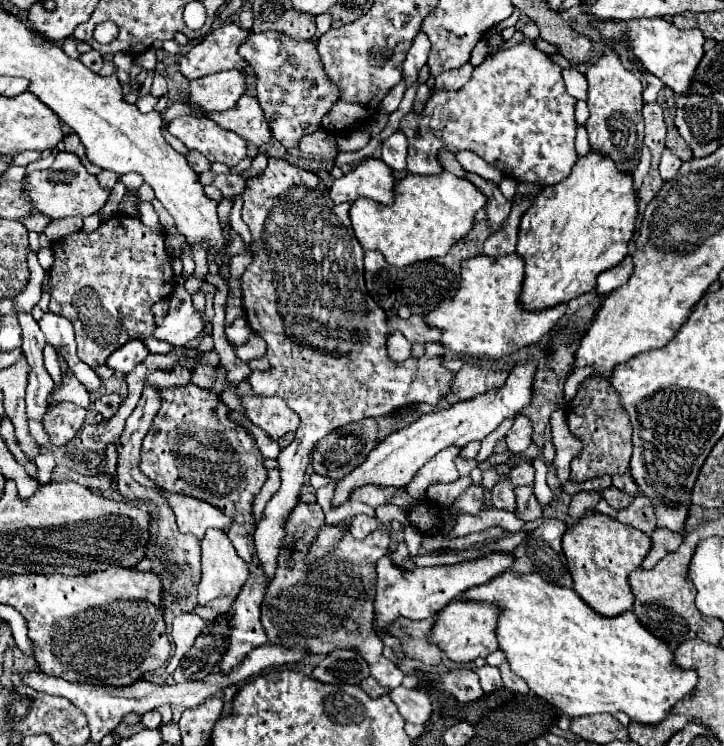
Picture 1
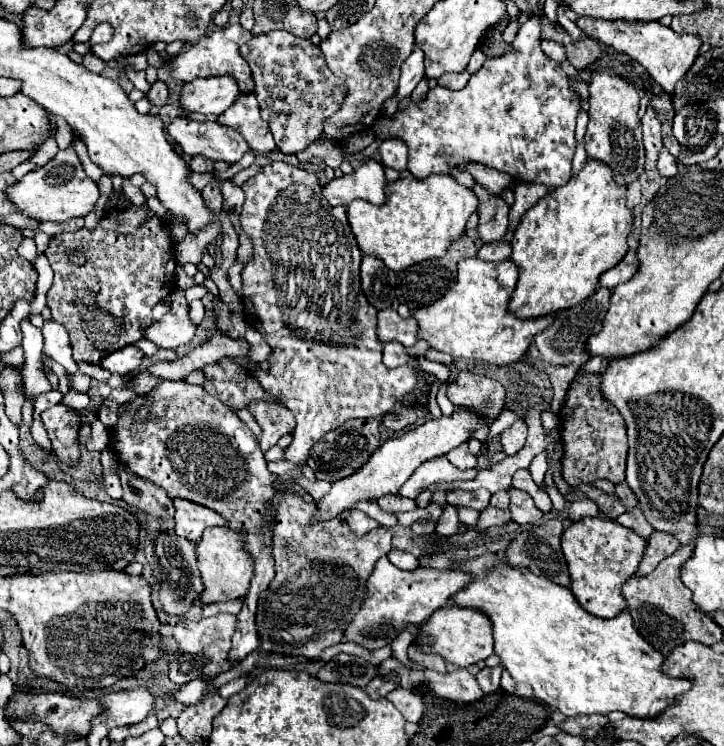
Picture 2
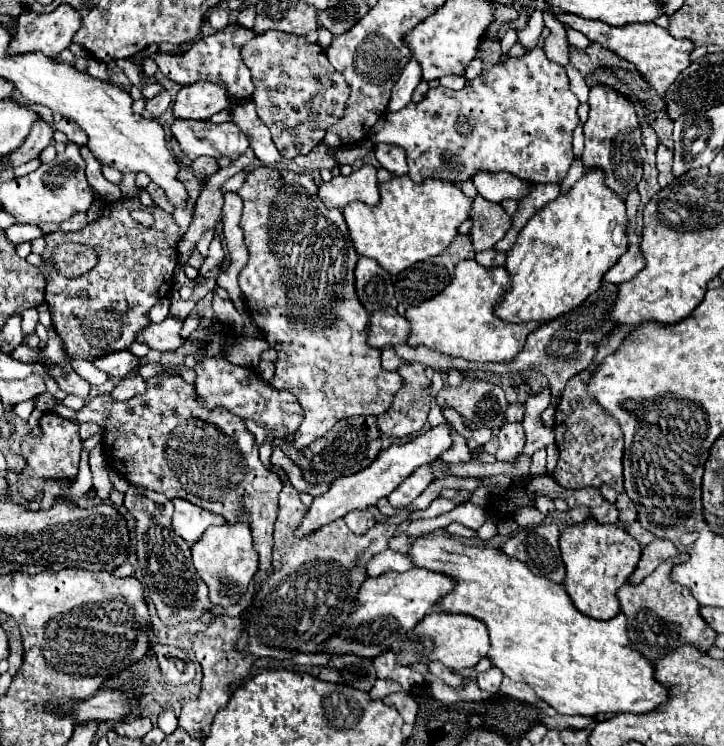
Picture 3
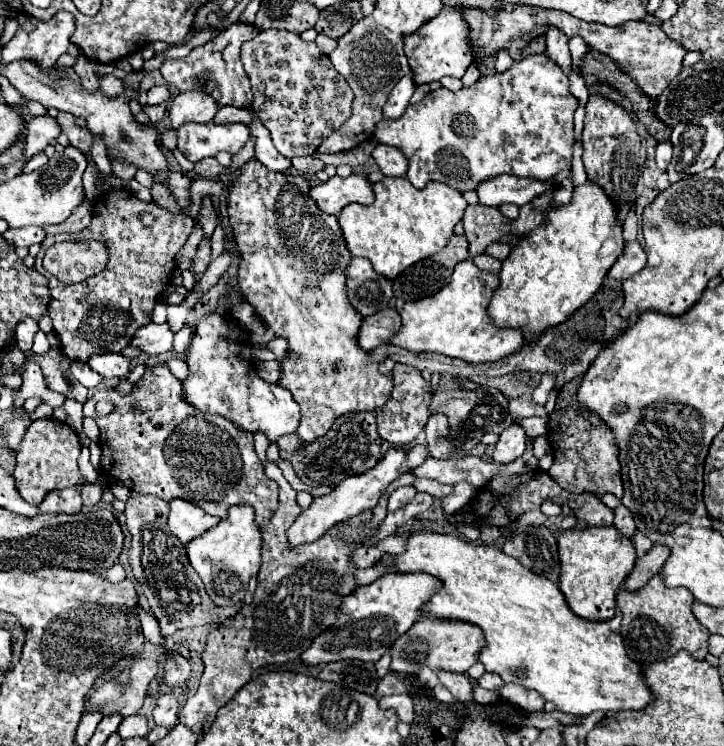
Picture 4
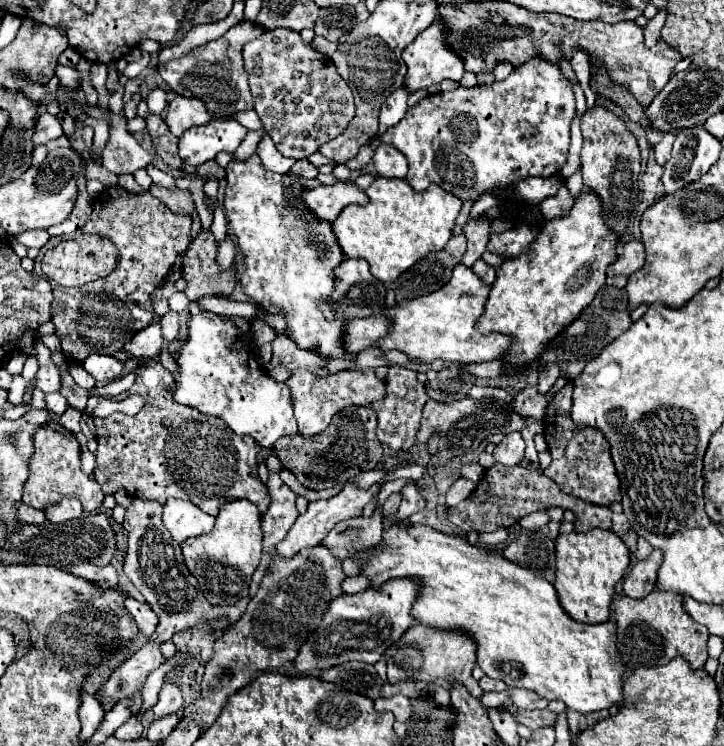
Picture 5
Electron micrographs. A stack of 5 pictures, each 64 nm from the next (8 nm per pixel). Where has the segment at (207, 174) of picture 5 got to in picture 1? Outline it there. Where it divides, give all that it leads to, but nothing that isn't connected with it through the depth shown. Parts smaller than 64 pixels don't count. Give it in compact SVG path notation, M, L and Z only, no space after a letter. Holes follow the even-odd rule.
M190 150L188 154L186 154L186 160L188 160L188 164L190 164L190 168L194 170L194 172L206 172L208 168L210 168L210 162L200 154L200 152L194 152L194 150Z

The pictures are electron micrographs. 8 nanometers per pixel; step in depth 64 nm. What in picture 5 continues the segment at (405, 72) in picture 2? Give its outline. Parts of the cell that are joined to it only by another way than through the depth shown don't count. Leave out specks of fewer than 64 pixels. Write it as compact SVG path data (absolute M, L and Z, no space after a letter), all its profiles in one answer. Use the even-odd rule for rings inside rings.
M400 86L400 88L396 88L396 90L386 98L386 102L384 102L382 110L380 110L380 128L378 128L378 134L382 134L386 128L398 124L398 122L404 118L406 108L408 108L408 106L406 106L408 96L410 96L408 88L406 88L406 86Z

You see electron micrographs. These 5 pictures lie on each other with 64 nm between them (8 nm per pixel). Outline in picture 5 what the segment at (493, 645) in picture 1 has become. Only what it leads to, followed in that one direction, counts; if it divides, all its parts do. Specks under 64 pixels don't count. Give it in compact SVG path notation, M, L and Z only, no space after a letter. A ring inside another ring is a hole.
M420 622L412 624L404 638L400 638L390 650L386 650L388 664L388 682L400 680L460 680L468 690L474 692L476 698L482 696L478 682L472 678L472 668L476 664L476 640L470 634L454 632L454 630L432 630Z

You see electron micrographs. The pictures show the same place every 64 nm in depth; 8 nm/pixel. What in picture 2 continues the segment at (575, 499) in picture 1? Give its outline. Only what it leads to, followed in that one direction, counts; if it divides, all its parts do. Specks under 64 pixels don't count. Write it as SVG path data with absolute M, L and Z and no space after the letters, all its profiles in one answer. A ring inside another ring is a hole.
M580 498L576 502L570 504L568 508L568 518L570 520L582 520L584 516L596 516L598 514L598 506L594 506L594 502L590 498Z

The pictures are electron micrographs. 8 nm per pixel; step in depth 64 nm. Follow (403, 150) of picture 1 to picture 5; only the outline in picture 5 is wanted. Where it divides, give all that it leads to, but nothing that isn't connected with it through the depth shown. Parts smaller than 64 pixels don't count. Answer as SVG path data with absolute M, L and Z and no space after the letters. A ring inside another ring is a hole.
M380 144L376 148L374 166L378 170L378 176L384 176L384 178L404 178L408 172L408 162L404 154L400 154L400 150L388 144Z

